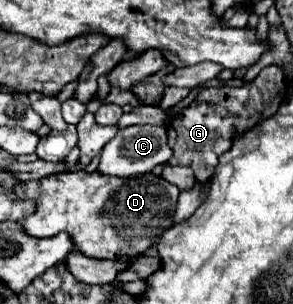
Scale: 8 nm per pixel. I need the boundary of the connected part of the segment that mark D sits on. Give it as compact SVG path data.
M56 173L38 181L16 185L20 199L34 199L36 211L18 221L24 233L32 237L54 237L60 231L68 233L74 249L94 259L118 259L122 255L146 253L166 229L172 225L178 189L154 177L152 173L132 179L102 177L100 173Z

